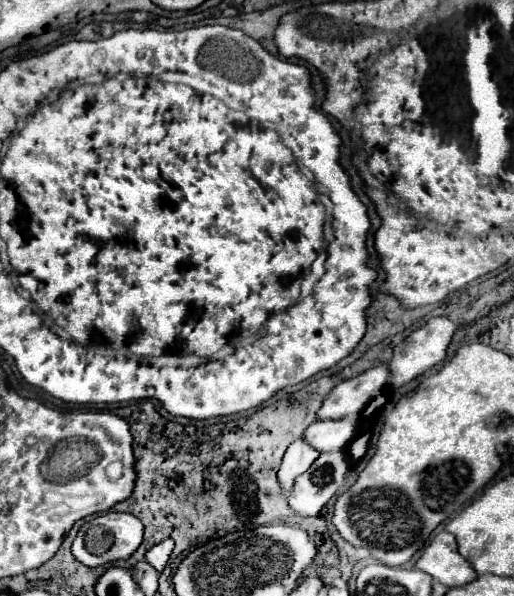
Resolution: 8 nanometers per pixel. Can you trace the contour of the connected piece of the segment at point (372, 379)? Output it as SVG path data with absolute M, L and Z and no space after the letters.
M386 365L372 367L358 377L342 381L336 385L326 397L324 405L316 413L316 421L320 419L344 419L352 415L360 415L366 405L384 393L388 385L390 371Z

